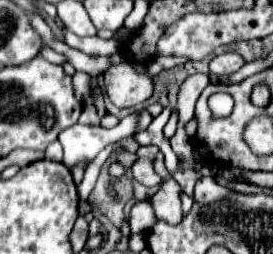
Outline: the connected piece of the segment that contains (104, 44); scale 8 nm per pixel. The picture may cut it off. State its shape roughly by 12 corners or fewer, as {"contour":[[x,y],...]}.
{"contour":[[63,28],[65,42],[73,50],[91,56],[113,56],[117,40],[99,36],[81,38]]}

